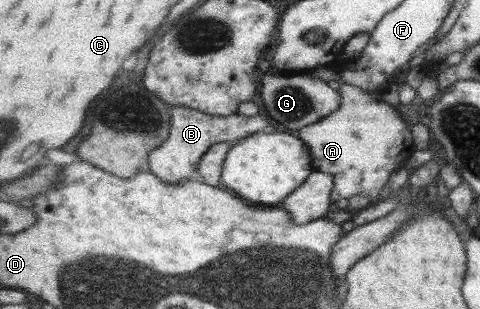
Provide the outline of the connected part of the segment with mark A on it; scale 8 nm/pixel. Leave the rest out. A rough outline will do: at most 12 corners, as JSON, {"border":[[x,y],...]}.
{"border":[[346,83],[294,132],[331,209],[377,198],[416,151],[392,105]]}

